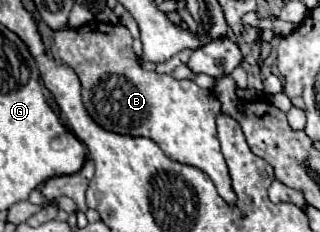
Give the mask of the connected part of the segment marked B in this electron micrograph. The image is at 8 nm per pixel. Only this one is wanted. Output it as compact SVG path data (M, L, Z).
M91 22L81 28L71 30L57 30L55 32L55 56L67 62L81 80L83 86L83 102L89 106L89 112L95 116L95 122L99 122L103 128L113 130L117 134L129 134L129 136L147 136L157 142L157 146L171 158L183 164L191 164L199 170L203 170L217 186L221 198L227 204L235 204L235 194L231 190L229 170L223 160L217 128L215 128L215 116L221 112L219 100L213 96L211 90L199 88L191 80L175 80L169 74L157 74L143 70L133 52L133 36L125 26L115 24L103 24L103 22Z

